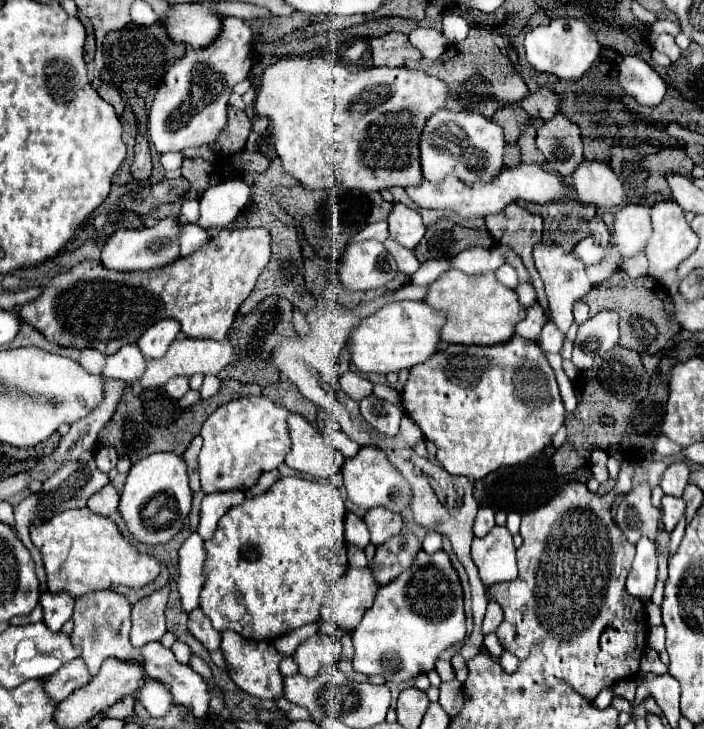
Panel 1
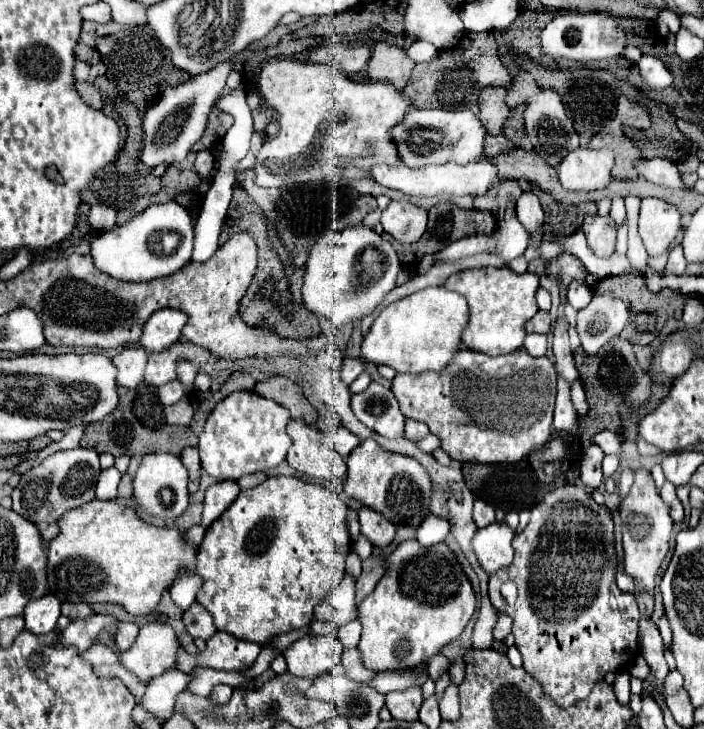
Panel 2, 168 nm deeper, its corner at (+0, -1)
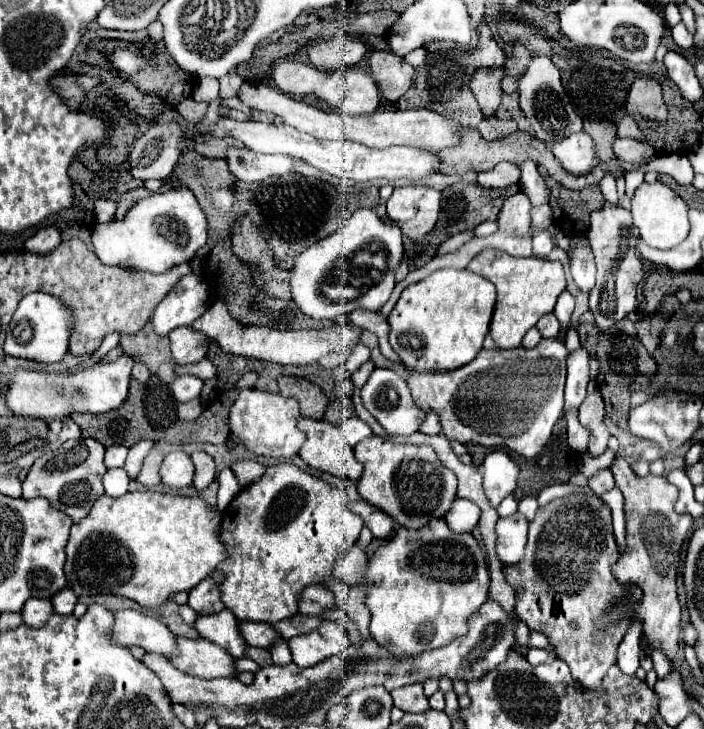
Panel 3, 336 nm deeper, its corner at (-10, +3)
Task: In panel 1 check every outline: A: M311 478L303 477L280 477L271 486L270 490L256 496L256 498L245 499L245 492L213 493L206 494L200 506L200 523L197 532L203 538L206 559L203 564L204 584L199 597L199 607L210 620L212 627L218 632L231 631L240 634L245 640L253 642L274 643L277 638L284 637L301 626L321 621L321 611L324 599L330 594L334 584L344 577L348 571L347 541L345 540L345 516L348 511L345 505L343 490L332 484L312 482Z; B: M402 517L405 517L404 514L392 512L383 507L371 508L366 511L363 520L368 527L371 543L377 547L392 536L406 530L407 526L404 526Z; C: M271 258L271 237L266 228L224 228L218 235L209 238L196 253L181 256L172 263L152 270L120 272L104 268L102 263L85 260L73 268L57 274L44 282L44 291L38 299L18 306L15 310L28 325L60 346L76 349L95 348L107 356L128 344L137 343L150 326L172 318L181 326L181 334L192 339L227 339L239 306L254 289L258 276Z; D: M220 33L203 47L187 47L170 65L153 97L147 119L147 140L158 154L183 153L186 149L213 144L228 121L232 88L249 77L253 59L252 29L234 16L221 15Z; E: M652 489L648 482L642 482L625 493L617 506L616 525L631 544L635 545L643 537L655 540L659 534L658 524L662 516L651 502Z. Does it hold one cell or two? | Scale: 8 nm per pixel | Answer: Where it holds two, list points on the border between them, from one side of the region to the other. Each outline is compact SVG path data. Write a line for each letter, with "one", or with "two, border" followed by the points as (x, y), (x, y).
A: two, border (245, 499), (232, 507), (217, 522), (215, 532), (210, 539), (205, 541)
B: one
C: one
D: one
E: one

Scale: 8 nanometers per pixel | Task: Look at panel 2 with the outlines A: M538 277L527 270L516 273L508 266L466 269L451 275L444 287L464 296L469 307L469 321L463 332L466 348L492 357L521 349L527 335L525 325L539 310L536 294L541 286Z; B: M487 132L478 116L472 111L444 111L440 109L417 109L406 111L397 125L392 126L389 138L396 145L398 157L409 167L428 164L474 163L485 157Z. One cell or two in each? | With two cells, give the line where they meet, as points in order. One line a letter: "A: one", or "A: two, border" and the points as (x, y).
A: one
B: one

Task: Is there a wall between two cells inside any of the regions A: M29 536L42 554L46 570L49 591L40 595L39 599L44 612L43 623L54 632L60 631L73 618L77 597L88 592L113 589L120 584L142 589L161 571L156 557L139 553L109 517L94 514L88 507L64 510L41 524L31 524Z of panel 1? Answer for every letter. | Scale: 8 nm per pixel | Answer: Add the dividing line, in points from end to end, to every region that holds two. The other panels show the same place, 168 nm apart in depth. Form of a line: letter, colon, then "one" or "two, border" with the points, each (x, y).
A: two, border (48, 591), (57, 592), (65, 590), (76, 597)

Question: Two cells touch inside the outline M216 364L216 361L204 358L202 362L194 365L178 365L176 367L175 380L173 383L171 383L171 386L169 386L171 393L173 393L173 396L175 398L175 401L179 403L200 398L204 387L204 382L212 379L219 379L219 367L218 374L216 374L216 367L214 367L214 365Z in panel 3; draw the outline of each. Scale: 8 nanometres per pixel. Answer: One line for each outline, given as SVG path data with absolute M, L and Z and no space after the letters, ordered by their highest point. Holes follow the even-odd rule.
M204 358L202 362L199 362L194 365L178 365L176 367L175 376L190 374L195 375L202 381L209 381L212 379L219 379L219 367L218 374L216 374L216 361L209 360L208 358Z
M185 374L175 376L175 380L169 388L177 403L186 402L200 398L204 382L195 375Z

